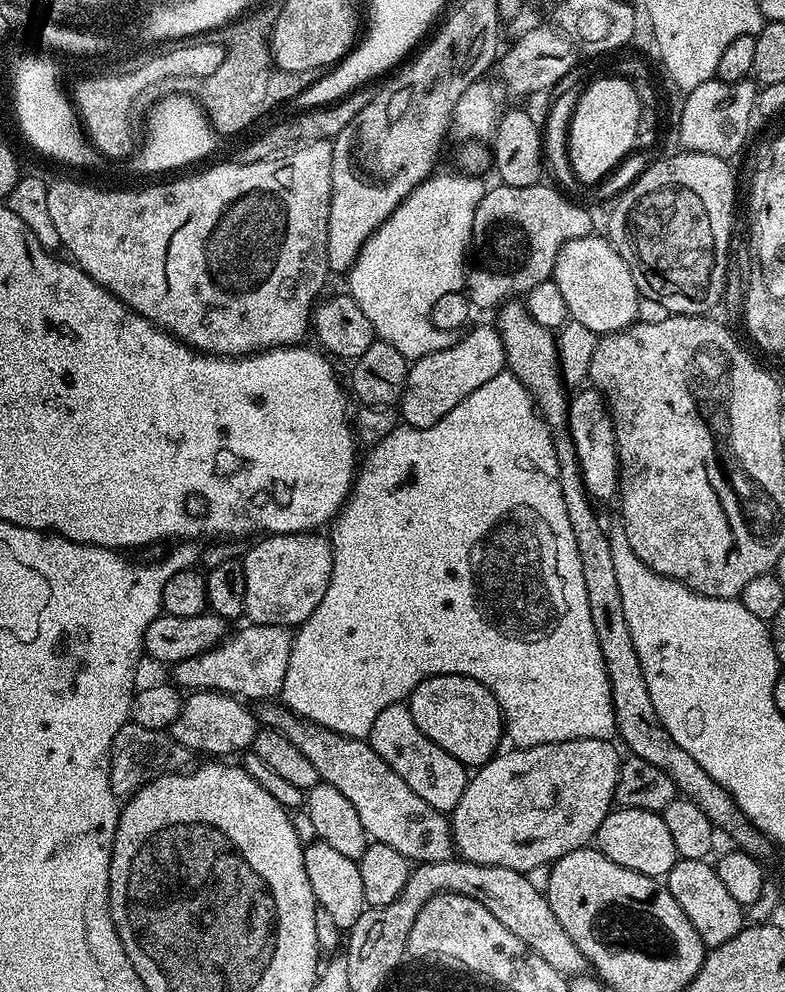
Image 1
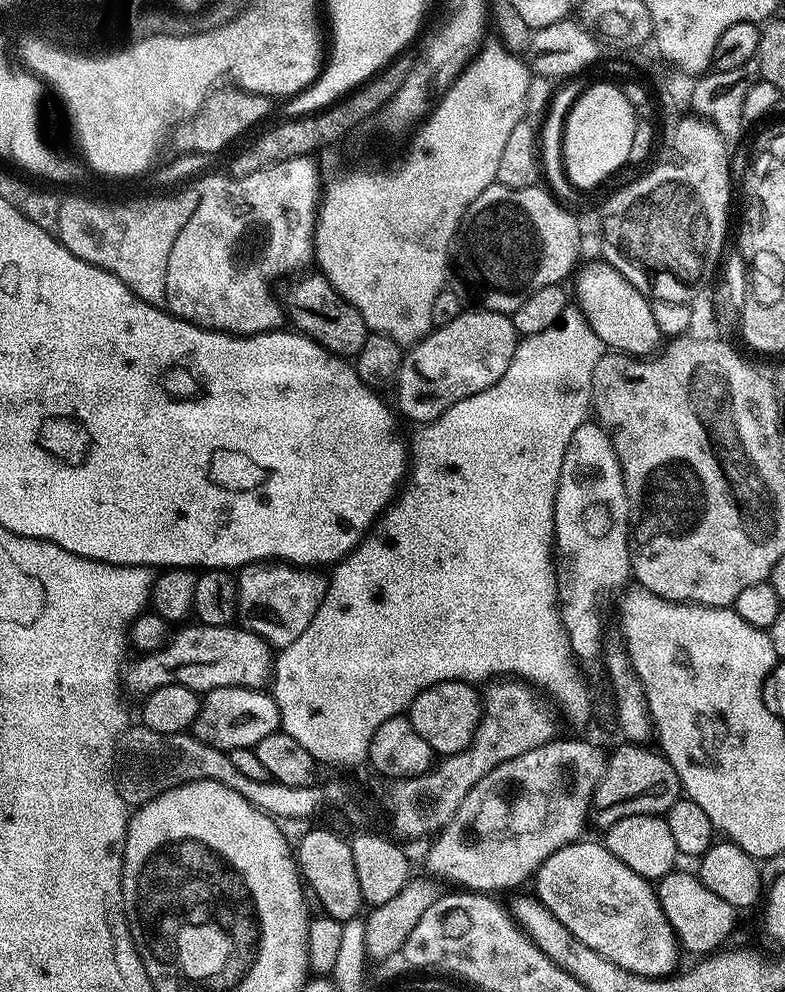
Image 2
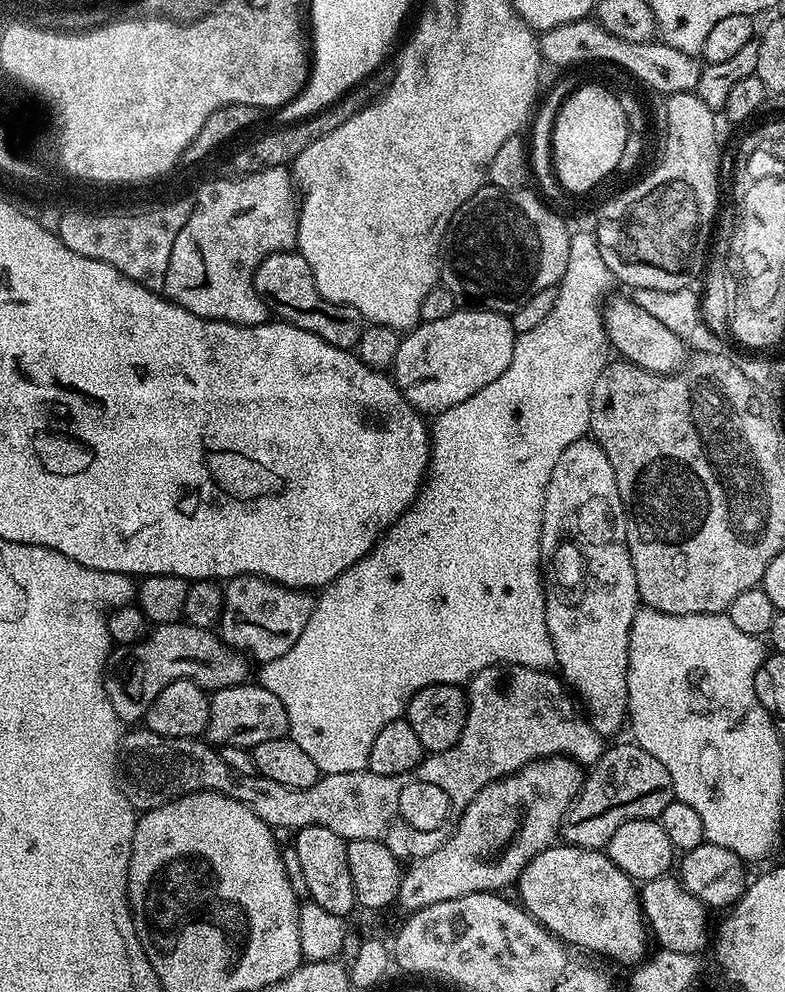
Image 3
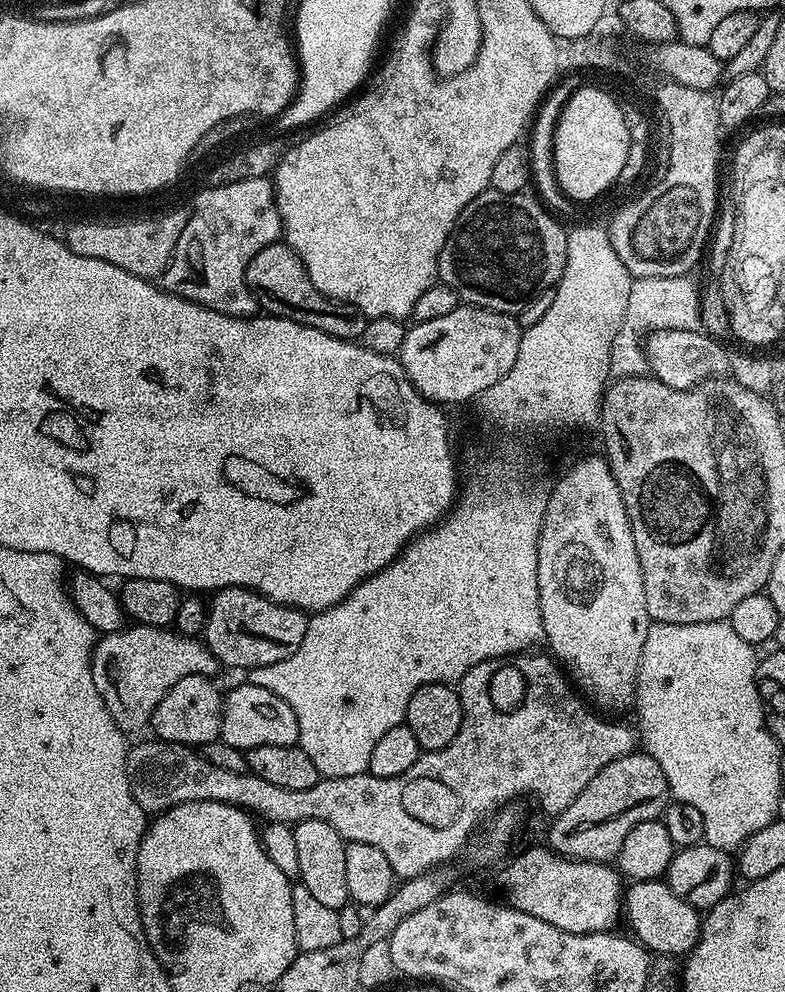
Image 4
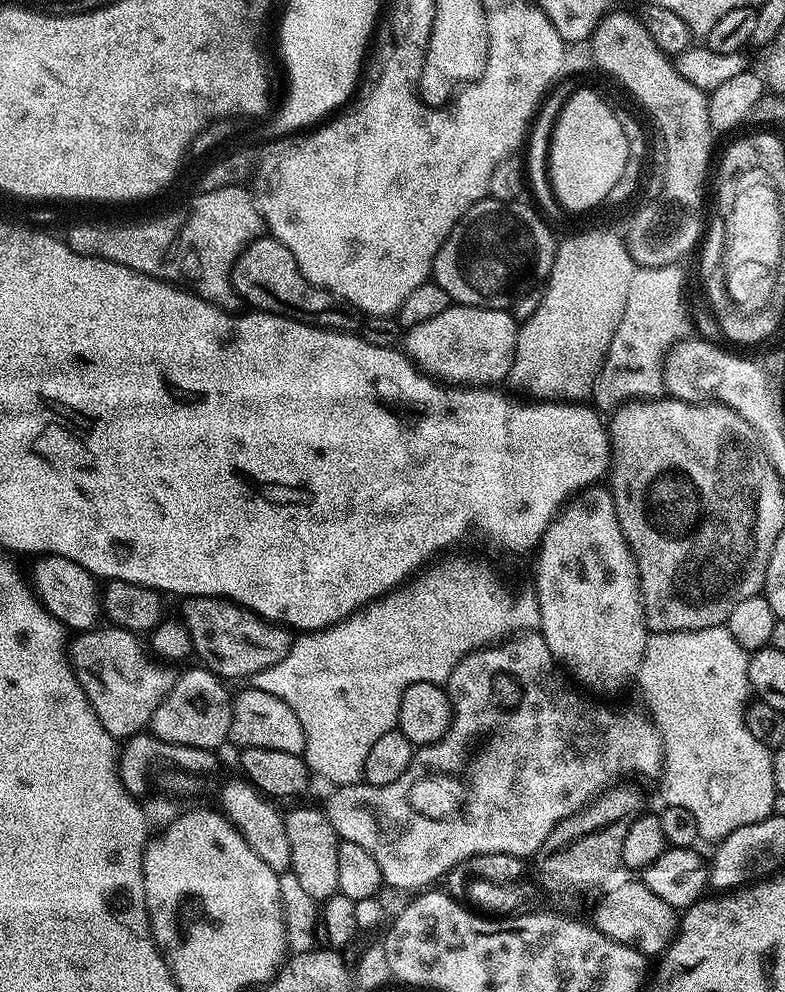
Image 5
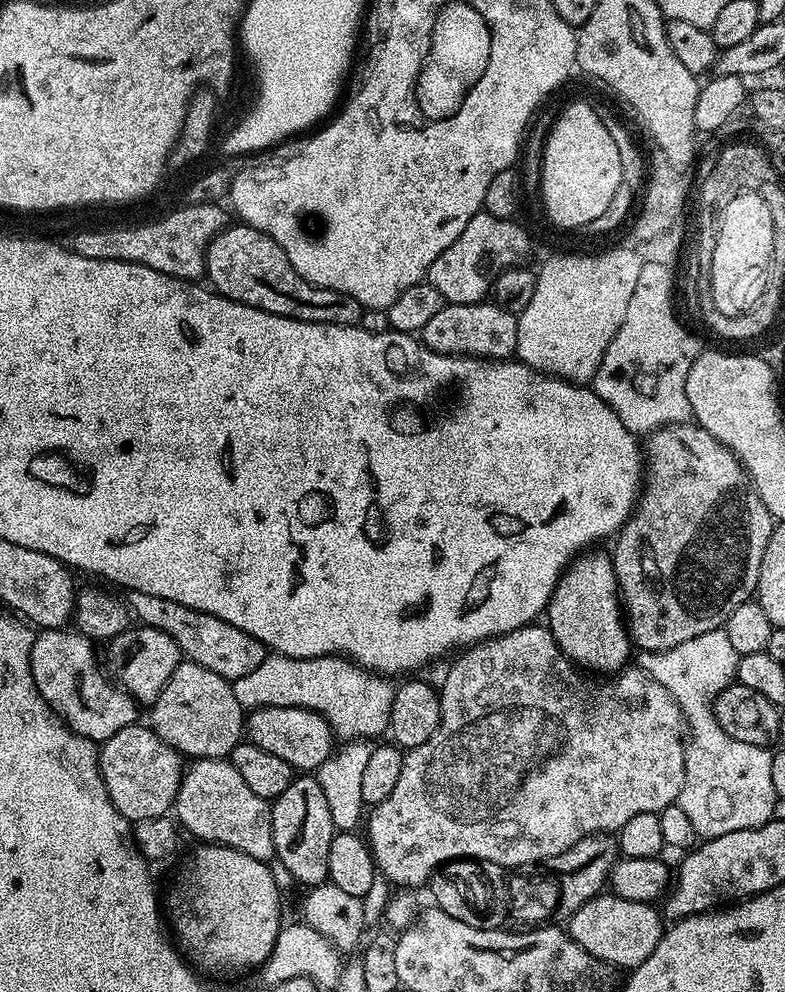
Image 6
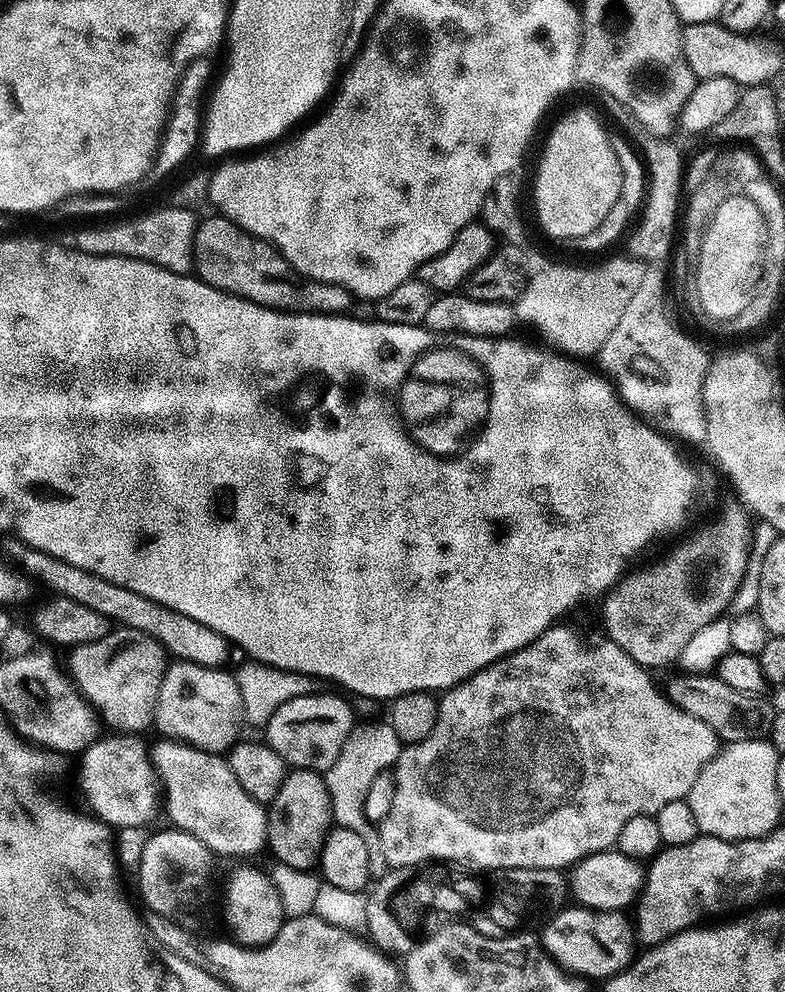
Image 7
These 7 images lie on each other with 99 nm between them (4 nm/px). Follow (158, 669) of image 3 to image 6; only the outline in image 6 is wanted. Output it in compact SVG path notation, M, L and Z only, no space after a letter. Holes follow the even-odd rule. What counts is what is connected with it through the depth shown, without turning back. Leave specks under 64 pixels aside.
M46 628L35 633L30 654L30 670L40 697L72 731L89 742L106 741L138 720L136 701L109 679L101 661L96 661L96 648L81 632Z

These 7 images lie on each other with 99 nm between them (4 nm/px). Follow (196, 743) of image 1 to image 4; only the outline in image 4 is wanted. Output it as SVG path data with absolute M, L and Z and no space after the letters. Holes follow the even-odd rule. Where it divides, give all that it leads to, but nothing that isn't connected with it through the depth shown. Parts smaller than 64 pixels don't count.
M245 682L226 692L218 737L226 746L241 750L254 746L290 746L296 744L299 738L298 718L294 718L294 710L290 710L290 706L278 698L278 694L251 682Z

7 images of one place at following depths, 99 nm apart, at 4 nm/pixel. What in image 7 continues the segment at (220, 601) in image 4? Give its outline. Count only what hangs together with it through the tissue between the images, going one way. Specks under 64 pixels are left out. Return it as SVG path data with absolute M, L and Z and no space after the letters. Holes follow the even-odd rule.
M27 546L19 550L20 566L37 581L40 579L52 591L49 593L74 598L74 602L82 602L82 606L90 606L90 610L98 610L98 614L112 621L113 625L150 634L150 638L159 642L169 657L189 660L207 668L224 668L227 665L230 642L222 634L210 630L210 626L202 626L202 622L194 622L194 618L186 618L186 614L178 614L178 610L170 610L170 606L142 598L142 594L134 594L134 590L126 590L126 586L114 586L114 582L106 582L106 578L90 574L90 570L70 566L70 562L50 558Z

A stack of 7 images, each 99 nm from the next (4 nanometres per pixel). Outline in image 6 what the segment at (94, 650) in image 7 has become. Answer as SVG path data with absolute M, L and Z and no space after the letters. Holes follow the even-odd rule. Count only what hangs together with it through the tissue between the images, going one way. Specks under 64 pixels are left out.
M129 626L122 634L107 641L106 648L106 668L111 679L131 694L140 706L151 706L156 703L158 694L162 694L166 682L170 682L170 674L174 674L174 670L182 663L178 642L174 642L170 634L162 634L162 630L157 628Z

